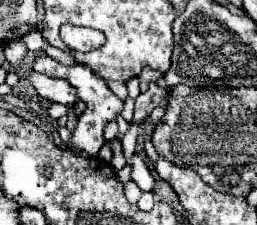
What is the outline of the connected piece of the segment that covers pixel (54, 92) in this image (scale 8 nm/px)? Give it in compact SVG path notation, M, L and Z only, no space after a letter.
M31 72L29 78L41 98L45 98L49 102L59 102L65 106L73 106L77 102L77 92L73 90L73 86L69 86L69 82L49 78L49 76L43 76L37 72Z

